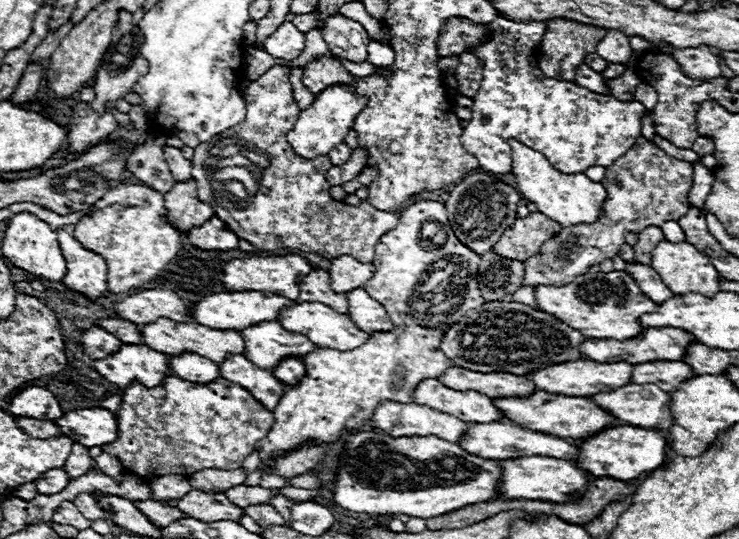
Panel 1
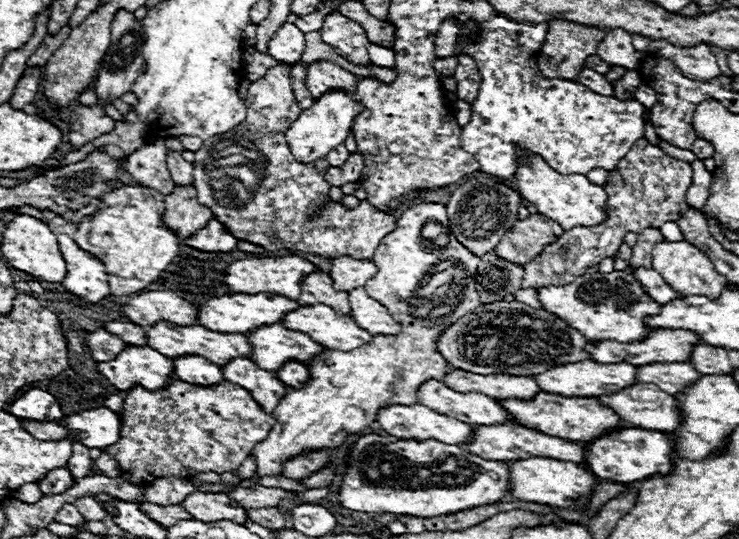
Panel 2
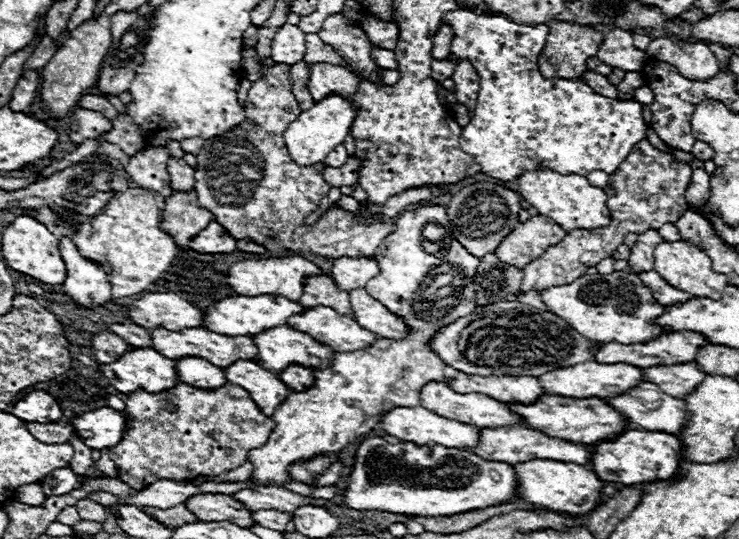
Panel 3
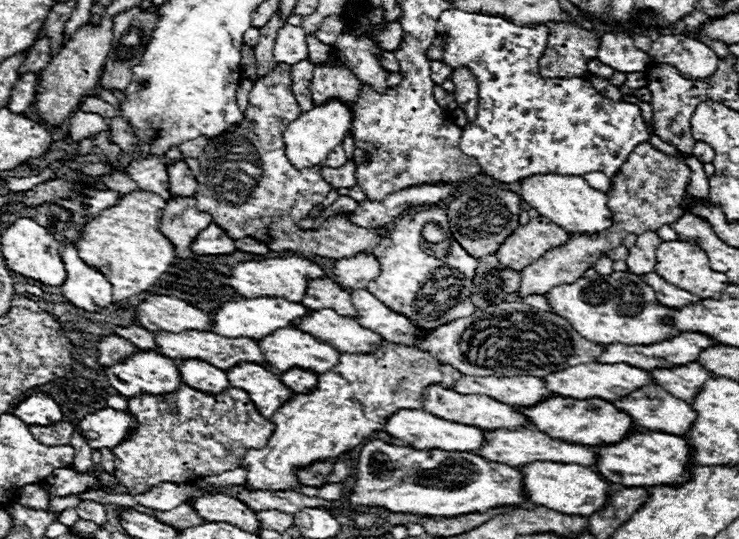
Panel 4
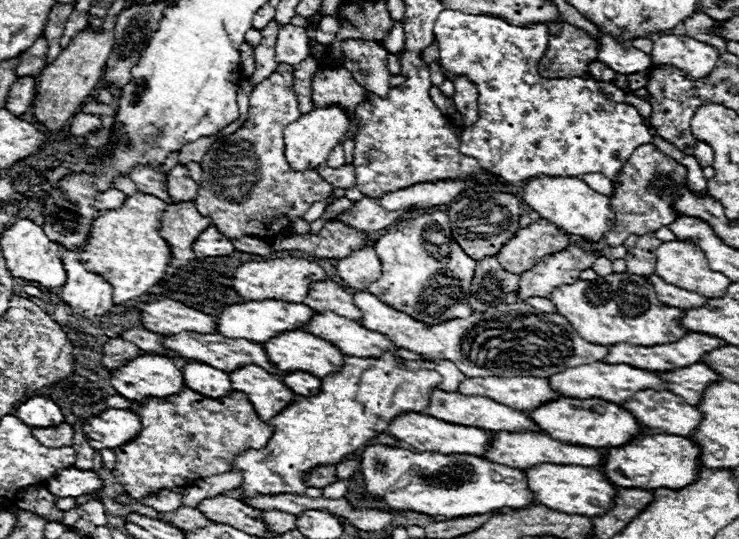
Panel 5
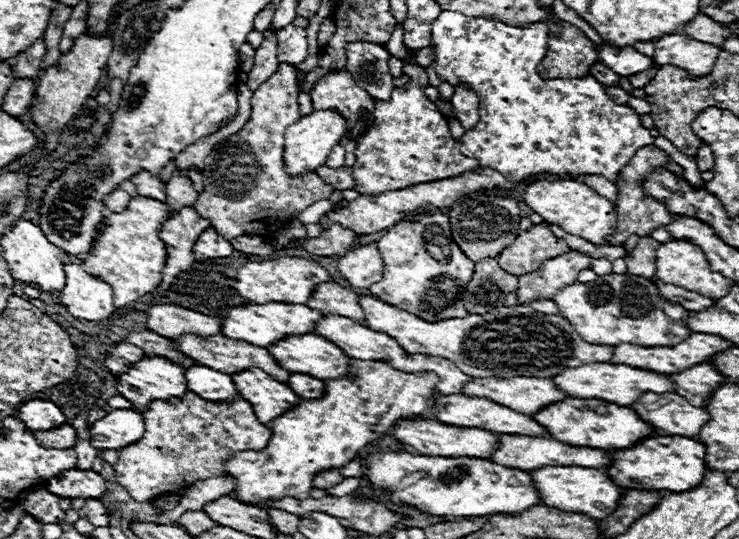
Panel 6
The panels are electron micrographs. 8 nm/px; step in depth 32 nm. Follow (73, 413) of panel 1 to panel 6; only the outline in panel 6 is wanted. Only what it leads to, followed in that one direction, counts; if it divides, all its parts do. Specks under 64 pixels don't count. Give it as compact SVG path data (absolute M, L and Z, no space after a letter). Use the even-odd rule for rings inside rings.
M110 410L88 430L94 434L94 438L90 440L94 448L118 450L140 440L140 436L144 434L144 420L134 410Z

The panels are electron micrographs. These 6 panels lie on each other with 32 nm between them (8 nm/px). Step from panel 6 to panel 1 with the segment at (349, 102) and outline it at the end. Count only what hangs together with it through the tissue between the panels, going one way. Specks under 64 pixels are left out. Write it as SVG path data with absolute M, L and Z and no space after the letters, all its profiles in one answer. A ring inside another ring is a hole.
M320 56L304 66L302 82L312 94L316 94L324 90L324 86L332 86L332 82L348 82L348 86L354 86L354 76L346 72L336 58Z

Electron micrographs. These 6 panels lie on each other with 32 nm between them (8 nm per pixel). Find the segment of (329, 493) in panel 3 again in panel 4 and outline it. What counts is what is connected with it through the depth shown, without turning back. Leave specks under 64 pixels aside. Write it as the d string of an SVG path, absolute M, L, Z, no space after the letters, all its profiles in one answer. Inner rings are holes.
M342 483L326 484L318 489L317 497L325 500L338 500L345 493L345 488Z

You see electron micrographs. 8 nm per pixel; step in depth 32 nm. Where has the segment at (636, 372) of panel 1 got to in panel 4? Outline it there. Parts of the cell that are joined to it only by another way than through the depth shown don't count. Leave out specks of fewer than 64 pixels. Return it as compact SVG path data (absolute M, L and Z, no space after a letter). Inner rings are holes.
M692 362L688 366L674 366L674 368L656 368L648 370L648 374L656 380L656 384L666 390L668 394L690 402L700 386L714 374L708 374L698 362Z

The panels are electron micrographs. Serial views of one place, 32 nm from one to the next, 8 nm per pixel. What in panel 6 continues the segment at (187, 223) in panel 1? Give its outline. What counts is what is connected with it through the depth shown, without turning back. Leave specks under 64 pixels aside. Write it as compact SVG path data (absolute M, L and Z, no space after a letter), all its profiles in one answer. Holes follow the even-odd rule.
M184 206L180 212L168 214L160 230L160 238L164 238L164 244L168 246L168 266L164 268L160 292L168 290L174 278L190 268L194 262L192 246L208 226L210 220L202 218L194 206Z

